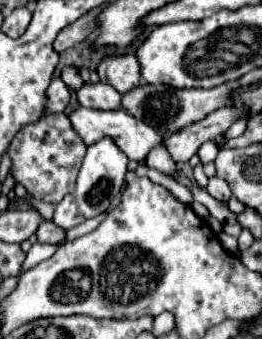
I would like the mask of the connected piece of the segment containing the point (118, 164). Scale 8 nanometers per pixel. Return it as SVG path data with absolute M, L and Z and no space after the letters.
M102 138L100 142L90 146L82 160L82 168L78 174L74 192L66 194L54 206L54 218L52 218L54 224L64 230L70 230L70 228L82 224L84 220L102 214L110 206L112 198L120 192L120 186L122 186L122 180L126 174L126 166L128 166L126 154L122 154L122 150L118 150L118 146L114 146L114 142L110 138Z

